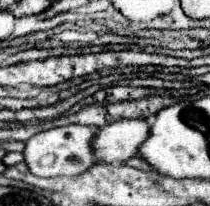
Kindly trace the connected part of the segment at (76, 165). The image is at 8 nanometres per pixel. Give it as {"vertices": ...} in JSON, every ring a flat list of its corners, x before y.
{"vertices":[[82,124,44,130,26,142,22,152,24,162,34,176,62,176,62,174,76,176,94,164,94,154,90,144,90,140,94,138,94,132,96,130,92,126,82,126]]}

